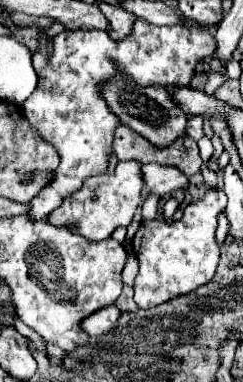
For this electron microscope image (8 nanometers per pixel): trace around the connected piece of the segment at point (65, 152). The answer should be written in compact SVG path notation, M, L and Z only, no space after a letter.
M137 18L133 32L123 40L111 40L107 32L101 30L65 30L53 38L53 54L47 56L47 40L45 34L39 38L39 52L33 54L33 68L39 76L39 86L35 92L25 100L23 114L29 120L33 132L43 140L51 142L51 146L59 154L59 166L55 170L55 180L47 184L33 200L31 210L27 212L29 218L45 218L55 208L43 206L59 206L65 196L73 194L81 188L81 184L97 174L107 172L107 156L113 152L113 132L119 126L119 118L109 110L105 100L101 98L101 84L113 76L115 64L121 66L135 82L141 86L189 86L191 78L195 76L195 66L203 58L211 58L213 50L217 50L215 38L211 30L193 30L193 26L155 26L141 18Z

